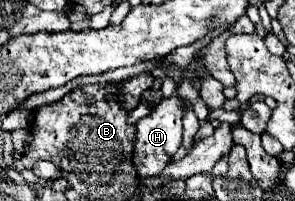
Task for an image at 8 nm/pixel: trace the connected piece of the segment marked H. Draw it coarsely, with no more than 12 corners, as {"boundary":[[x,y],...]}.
{"boundary":[[173,92],[137,122],[133,164],[157,176],[181,146],[185,100]]}

